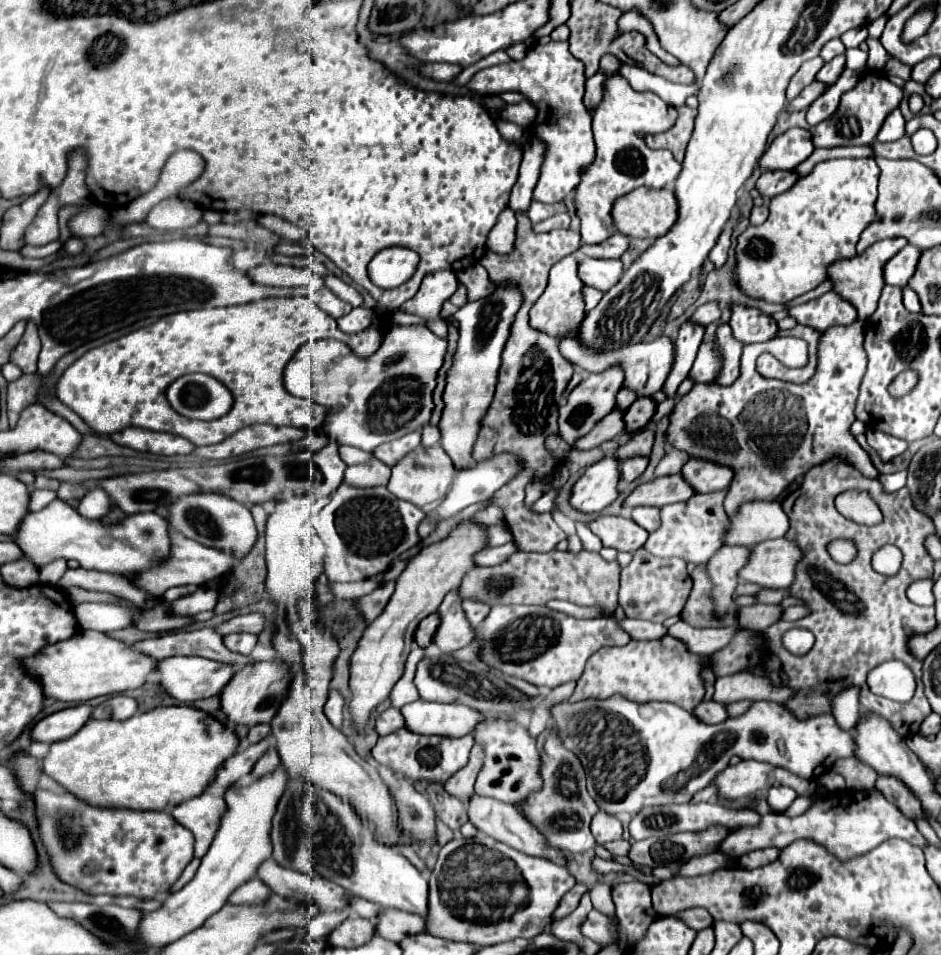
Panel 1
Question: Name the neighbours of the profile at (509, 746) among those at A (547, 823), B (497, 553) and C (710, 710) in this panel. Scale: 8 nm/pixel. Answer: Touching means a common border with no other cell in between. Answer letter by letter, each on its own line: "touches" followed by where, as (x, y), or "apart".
A: touches (541, 777)
B: apart
C: apart

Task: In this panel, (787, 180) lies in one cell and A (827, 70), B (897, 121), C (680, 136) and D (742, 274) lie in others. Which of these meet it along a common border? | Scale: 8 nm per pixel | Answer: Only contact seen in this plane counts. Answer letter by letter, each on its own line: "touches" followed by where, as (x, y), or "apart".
A: apart
B: apart
C: apart
D: touches (784, 190)

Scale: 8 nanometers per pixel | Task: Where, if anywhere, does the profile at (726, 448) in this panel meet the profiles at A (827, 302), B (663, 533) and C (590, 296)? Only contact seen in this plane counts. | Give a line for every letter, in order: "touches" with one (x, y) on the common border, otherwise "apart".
A: touches (839, 324)
B: touches (723, 504)
C: apart

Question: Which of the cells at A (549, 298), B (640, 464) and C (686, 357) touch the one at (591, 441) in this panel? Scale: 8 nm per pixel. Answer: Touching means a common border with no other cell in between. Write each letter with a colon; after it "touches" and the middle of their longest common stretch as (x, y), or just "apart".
A: apart
B: apart
C: apart

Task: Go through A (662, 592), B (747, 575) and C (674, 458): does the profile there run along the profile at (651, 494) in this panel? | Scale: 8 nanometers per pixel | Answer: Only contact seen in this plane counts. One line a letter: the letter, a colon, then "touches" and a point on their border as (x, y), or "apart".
A: apart
B: apart
C: touches (667, 474)

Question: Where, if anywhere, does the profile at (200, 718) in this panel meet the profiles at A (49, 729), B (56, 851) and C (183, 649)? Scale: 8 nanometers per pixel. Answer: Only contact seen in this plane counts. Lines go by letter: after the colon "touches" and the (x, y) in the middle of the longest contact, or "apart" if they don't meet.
A: touches (73, 734)
B: touches (115, 807)
C: apart

